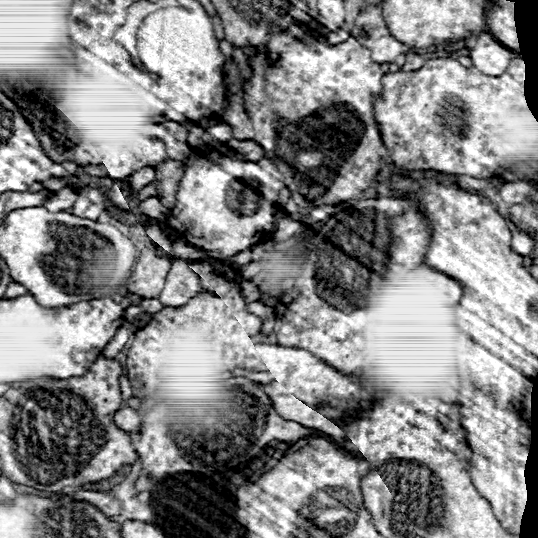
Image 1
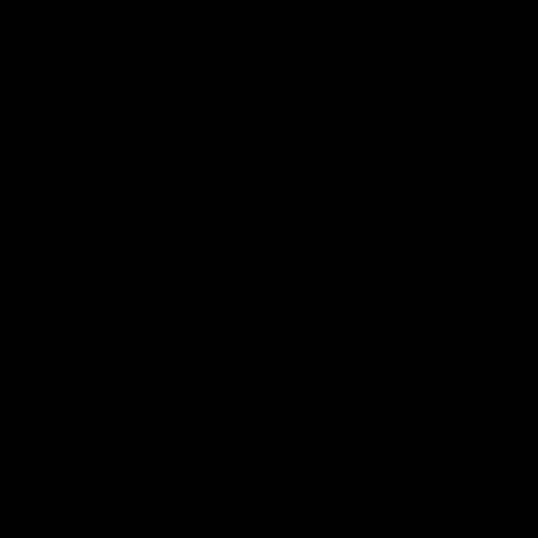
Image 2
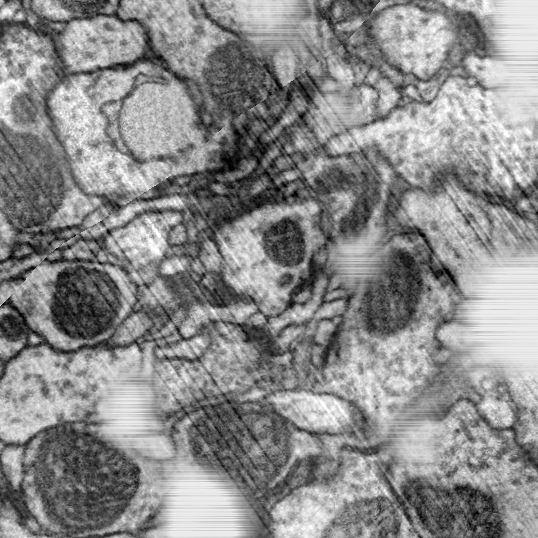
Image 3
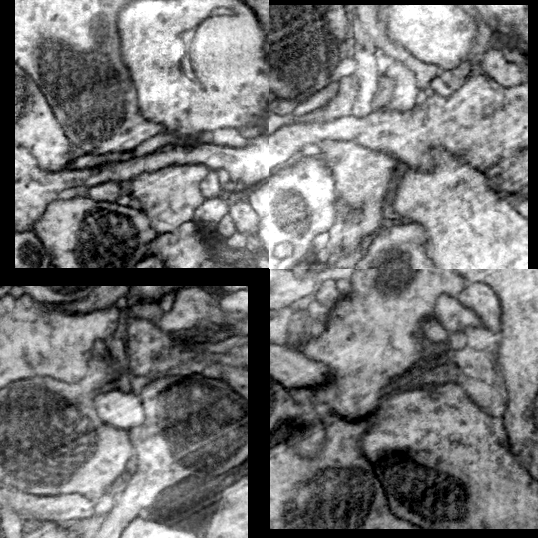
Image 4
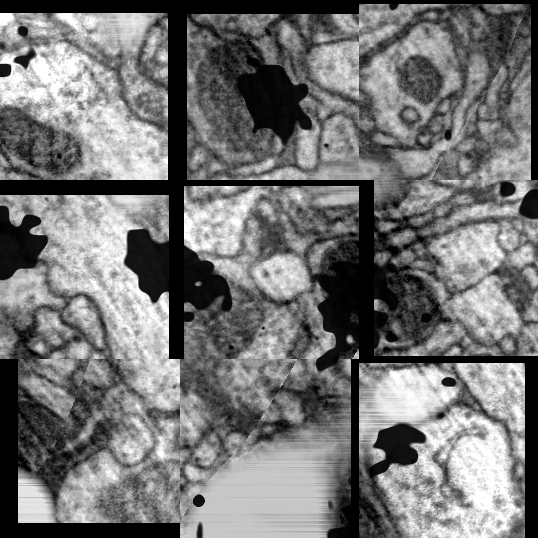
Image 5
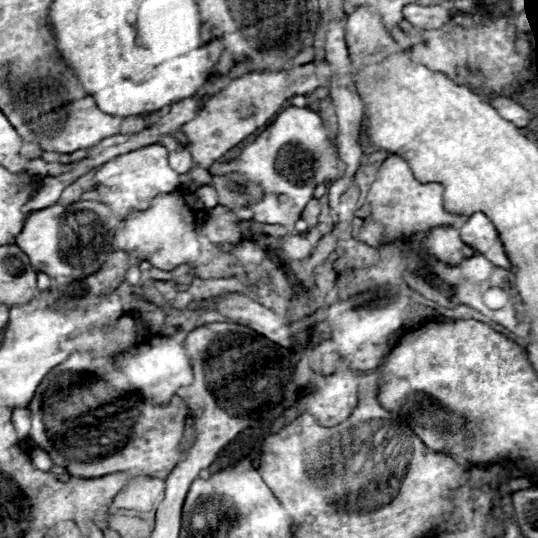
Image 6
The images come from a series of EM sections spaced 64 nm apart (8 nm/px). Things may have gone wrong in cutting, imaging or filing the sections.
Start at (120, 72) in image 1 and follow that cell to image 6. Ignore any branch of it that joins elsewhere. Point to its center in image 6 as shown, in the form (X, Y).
(132, 68)

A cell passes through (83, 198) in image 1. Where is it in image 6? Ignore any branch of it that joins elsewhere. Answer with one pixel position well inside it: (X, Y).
(72, 195)

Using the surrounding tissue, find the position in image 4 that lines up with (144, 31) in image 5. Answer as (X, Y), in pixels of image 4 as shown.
(535, 383)

